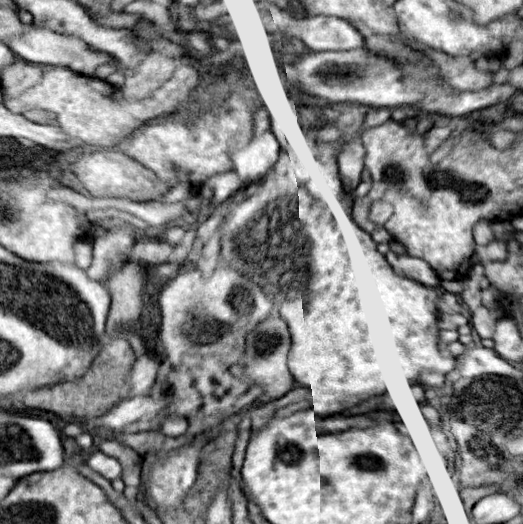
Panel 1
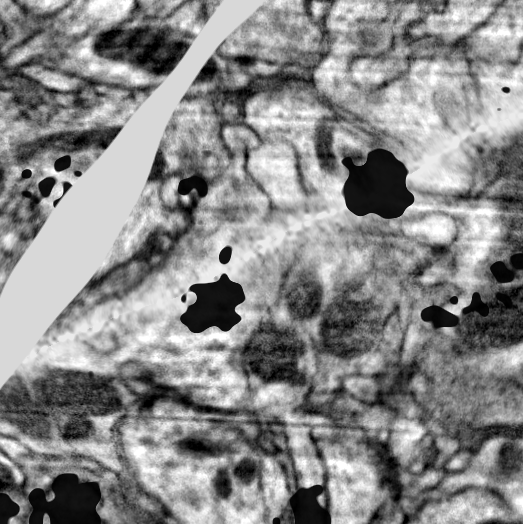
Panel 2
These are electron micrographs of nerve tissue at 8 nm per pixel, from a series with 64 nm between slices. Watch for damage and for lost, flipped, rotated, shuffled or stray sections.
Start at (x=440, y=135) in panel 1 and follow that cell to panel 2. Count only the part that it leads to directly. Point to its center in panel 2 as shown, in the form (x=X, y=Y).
(x=66, y=100)

